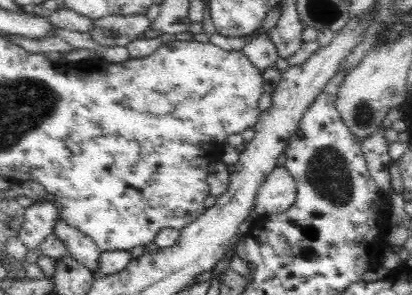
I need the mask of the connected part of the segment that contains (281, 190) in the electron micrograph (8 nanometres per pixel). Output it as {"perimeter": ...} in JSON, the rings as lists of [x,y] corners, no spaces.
{"perimeter":[[[284,165],[277,166],[266,175],[265,181],[260,185],[253,210],[259,218],[283,214],[295,203],[296,197],[295,178]]]}

